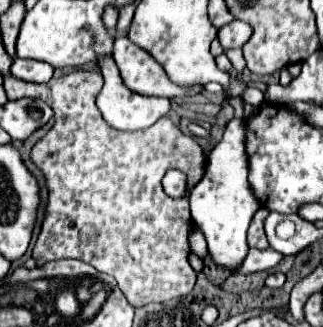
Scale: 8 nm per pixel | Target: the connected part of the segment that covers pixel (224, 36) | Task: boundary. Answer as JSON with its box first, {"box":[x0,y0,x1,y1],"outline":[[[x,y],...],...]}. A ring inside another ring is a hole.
{"box":[218,21,252,51],"outline":[[[232,21],[222,29],[218,29],[218,39],[224,51],[242,49],[250,37],[252,37],[252,27],[244,21]]]}

